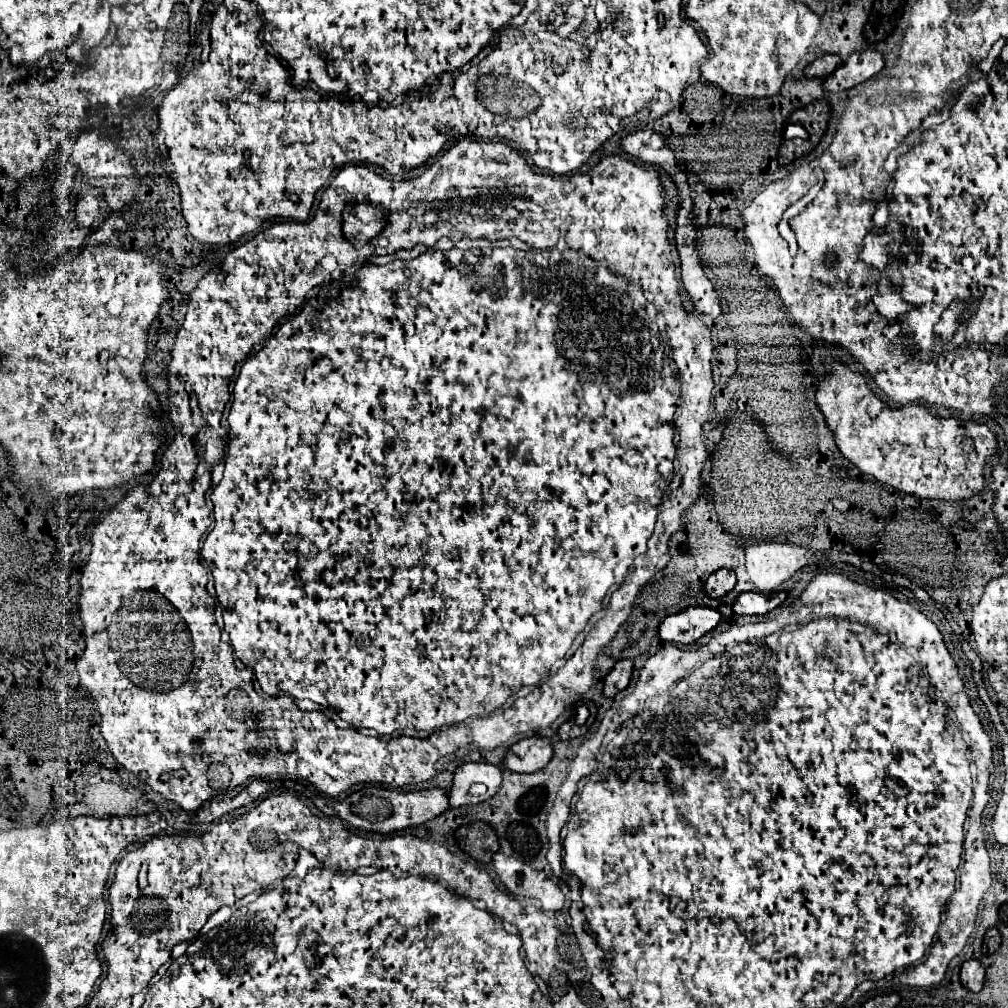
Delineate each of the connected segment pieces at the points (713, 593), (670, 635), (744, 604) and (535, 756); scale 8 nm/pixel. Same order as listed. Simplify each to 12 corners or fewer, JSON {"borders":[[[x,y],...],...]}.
{"borders":[[[718,570],[704,582],[710,598],[720,598],[736,584],[732,570]],[[692,606],[666,616],[662,640],[692,644],[716,628],[716,610]],[[742,592],[732,604],[736,614],[766,614],[786,592]],[[524,738],[506,750],[502,768],[542,770],[552,758],[548,738]]]}

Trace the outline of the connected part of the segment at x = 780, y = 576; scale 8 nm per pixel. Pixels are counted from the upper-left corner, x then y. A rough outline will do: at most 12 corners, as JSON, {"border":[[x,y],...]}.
{"border":[[762,542],[746,550],[746,570],[762,592],[806,564],[806,548]]}

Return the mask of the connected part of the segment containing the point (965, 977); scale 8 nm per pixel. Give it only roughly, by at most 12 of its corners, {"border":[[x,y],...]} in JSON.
{"border":[[966,960],[960,982],[972,992],[984,984],[984,966],[978,960]]}

